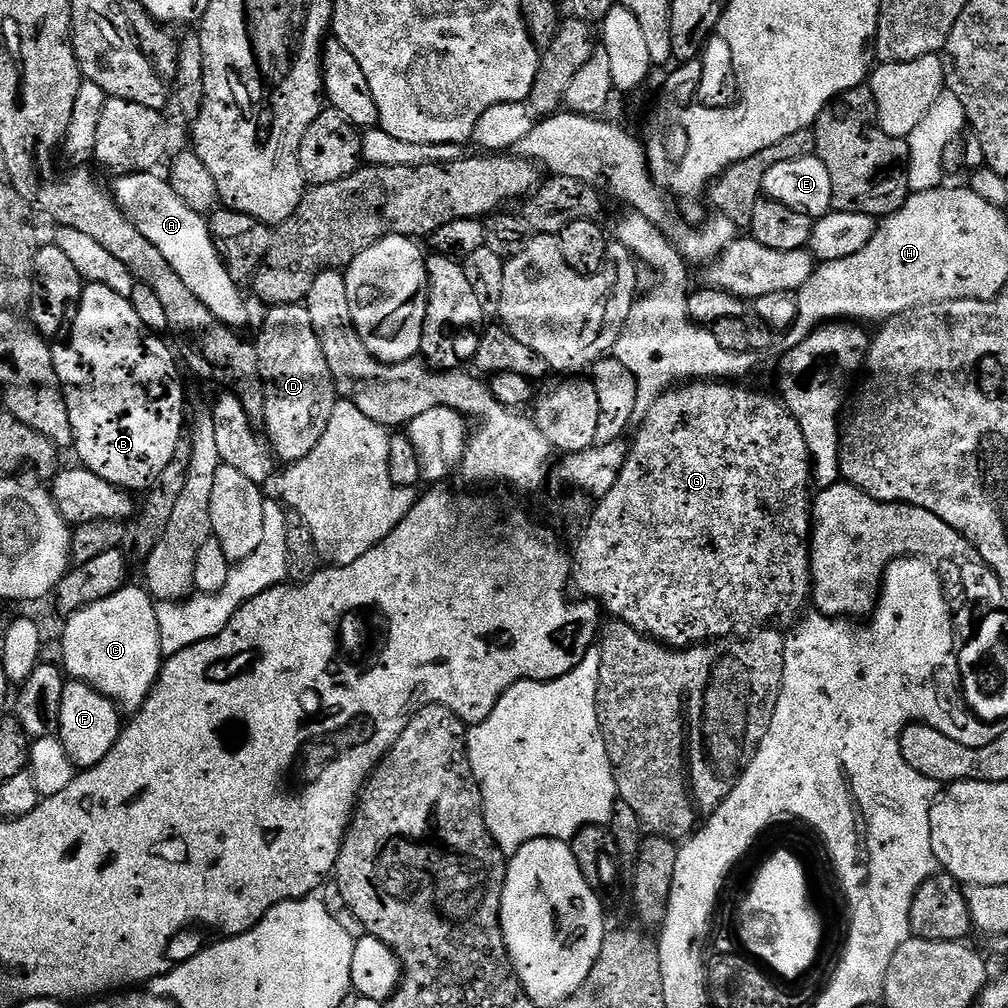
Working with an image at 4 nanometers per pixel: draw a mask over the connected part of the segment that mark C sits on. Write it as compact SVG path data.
M126 586L110 598L96 600L73 612L64 628L63 671L71 679L89 684L124 710L144 705L165 659L153 597L143 587L132 587Z

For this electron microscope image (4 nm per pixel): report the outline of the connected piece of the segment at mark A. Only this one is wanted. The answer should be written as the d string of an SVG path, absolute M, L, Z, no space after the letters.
M150 171L116 176L113 179L113 184L110 184L110 191L116 198L116 205L124 211L131 224L138 226L138 230L142 230L143 236L155 248L162 250L162 258L166 258L166 262L170 262L170 266L174 266L174 274L178 274L178 278L182 278L182 282L186 282L186 286L190 286L190 291L197 298L202 298L202 302L221 322L237 330L243 329L243 324L248 320L248 308L244 305L243 294L240 293L243 291L241 285L236 284L234 278L230 278L230 274L226 270L212 241L207 219L201 213L190 210L190 206L186 206L186 202L172 189L172 185L163 175L156 175L155 171Z

